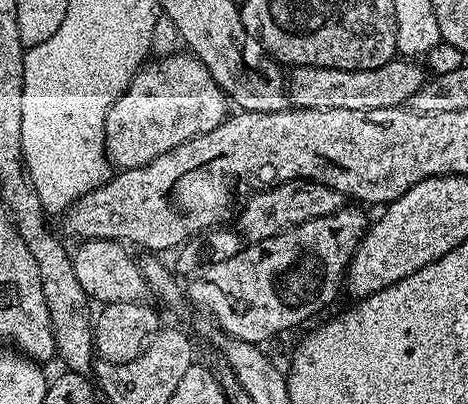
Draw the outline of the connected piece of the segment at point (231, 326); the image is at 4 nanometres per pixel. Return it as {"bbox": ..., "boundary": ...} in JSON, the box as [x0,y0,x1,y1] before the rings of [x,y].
{"bbox":[188,207,368,343],"boundary":[[[343,207],[335,213],[322,218],[308,219],[299,225],[292,226],[284,232],[272,235],[263,241],[256,241],[239,248],[233,257],[224,259],[224,263],[208,265],[193,278],[188,285],[189,300],[203,305],[218,320],[221,332],[236,340],[263,343],[269,337],[306,321],[326,309],[341,294],[346,280],[346,270],[350,260],[358,250],[368,230],[368,220],[358,209]]]}

